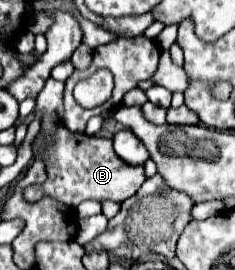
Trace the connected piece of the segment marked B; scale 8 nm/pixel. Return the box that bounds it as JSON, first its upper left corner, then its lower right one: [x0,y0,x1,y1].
[24,128,146,206]

